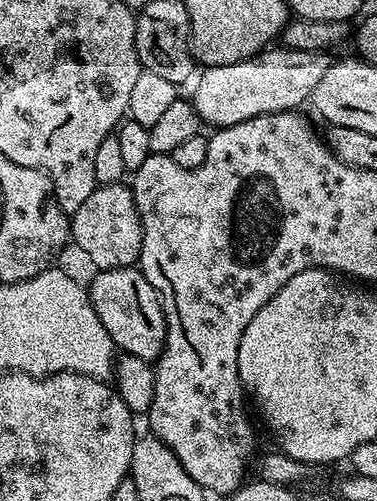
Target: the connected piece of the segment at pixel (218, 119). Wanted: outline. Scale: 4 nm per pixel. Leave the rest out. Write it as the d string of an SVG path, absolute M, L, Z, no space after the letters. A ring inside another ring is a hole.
M285 47L267 48L265 51L253 56L248 61L237 61L231 65L212 65L203 68L197 74L194 85L194 97L192 104L196 107L198 118L207 126L215 130L227 129L236 123L244 123L253 117L259 117L262 113L288 113L297 110L311 100L316 91L316 86L324 76L324 71L332 64L331 58L325 52L313 53L312 51L300 51Z

